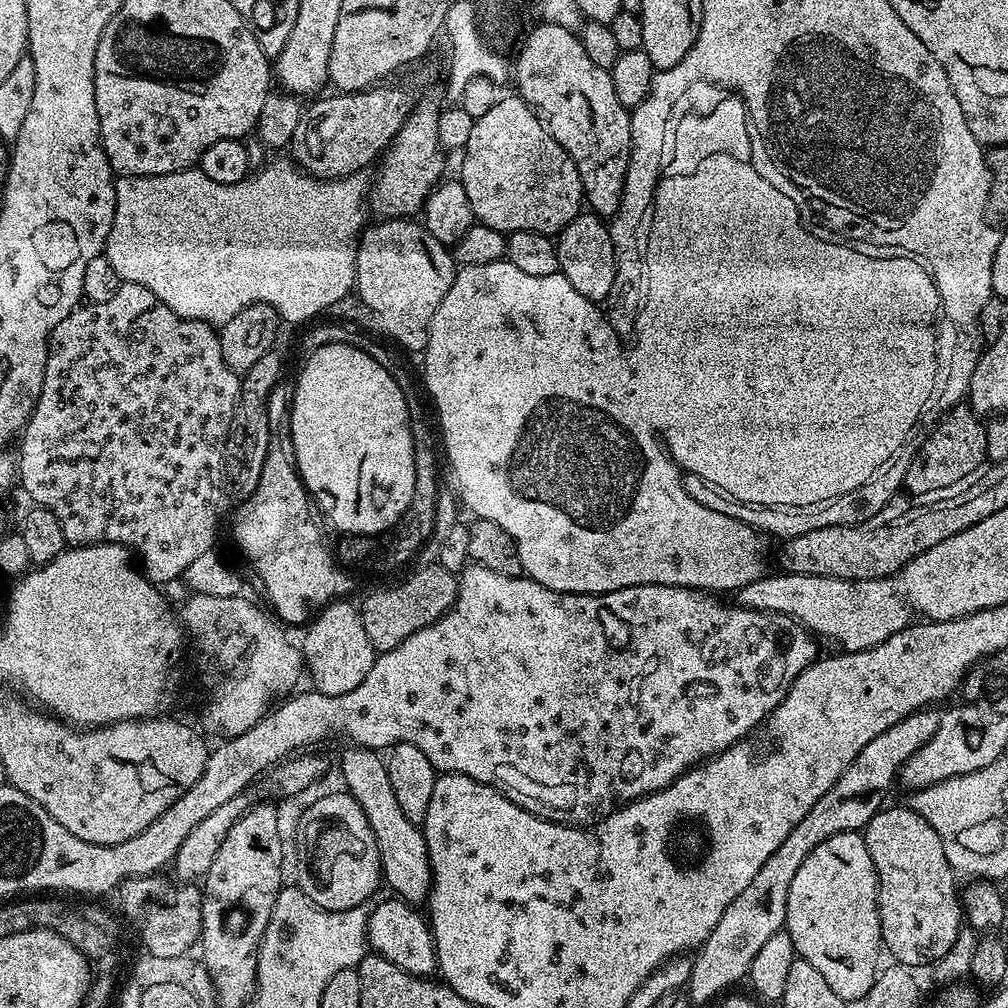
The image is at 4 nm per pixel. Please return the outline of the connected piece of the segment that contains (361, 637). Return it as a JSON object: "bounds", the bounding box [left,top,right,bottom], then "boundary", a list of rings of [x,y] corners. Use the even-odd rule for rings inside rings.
{"bounds":[302,599,378,694],"boundary":[[[347,599],[333,600],[322,611],[316,613],[307,625],[308,633],[302,643],[302,660],[306,672],[312,675],[311,687],[322,694],[346,694],[359,686],[362,678],[370,674],[370,666],[378,655],[370,638],[366,638],[366,626],[362,626],[360,609],[354,603],[347,604]]]}

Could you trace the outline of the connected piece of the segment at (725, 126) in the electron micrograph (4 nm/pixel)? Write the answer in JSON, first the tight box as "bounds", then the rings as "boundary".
{"bounds":[662,94,755,178],"boundary":[[[735,94],[725,96],[728,97],[718,101],[709,112],[704,112],[701,116],[684,116],[681,120],[679,117],[675,121],[674,135],[670,140],[670,155],[663,165],[662,175],[665,178],[686,174],[690,168],[694,168],[700,156],[710,156],[710,158],[724,156],[743,164],[745,168],[751,168],[755,164],[754,133],[750,127],[748,107]]]}

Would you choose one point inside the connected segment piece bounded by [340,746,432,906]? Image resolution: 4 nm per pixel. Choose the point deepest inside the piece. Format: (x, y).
(403, 852)

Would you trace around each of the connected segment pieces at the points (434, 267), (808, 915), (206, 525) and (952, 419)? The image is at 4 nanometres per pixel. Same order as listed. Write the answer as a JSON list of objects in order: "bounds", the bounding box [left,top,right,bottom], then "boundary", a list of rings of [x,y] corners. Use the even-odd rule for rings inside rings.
[{"bounds":[354,218,458,354],"boundary":[[[384,218],[376,222],[373,228],[372,225],[365,227],[364,231],[360,234],[356,246],[356,287],[354,292],[355,295],[360,295],[361,302],[376,315],[376,320],[384,327],[386,335],[393,336],[402,347],[409,348],[410,351],[420,354],[423,353],[424,347],[428,345],[428,327],[432,325],[432,319],[438,310],[438,306],[442,302],[442,298],[446,298],[446,294],[454,282],[457,271],[458,265],[454,259],[453,253],[450,251],[449,245],[438,242],[438,238],[434,238],[434,234],[430,234],[430,230],[426,230],[423,223],[417,222],[412,218]]]},{"bounds":[784,832,882,1002],"boundary":[[[860,832],[834,834],[834,838],[818,842],[790,882],[784,919],[790,942],[794,942],[797,957],[815,966],[845,1002],[863,1001],[882,964],[879,893],[874,862]]]},{"bounds":[18,281,241,586],"boundary":[[[123,281],[121,288],[117,292],[109,294],[105,300],[100,300],[97,304],[85,303],[70,313],[66,318],[62,318],[62,322],[58,322],[58,326],[54,326],[52,337],[48,340],[48,357],[46,358],[46,374],[42,378],[42,390],[38,402],[32,411],[32,417],[28,419],[28,425],[24,427],[22,435],[19,437],[20,456],[18,455],[18,484],[24,487],[26,495],[32,499],[33,505],[50,510],[50,514],[54,514],[54,518],[58,518],[58,523],[62,526],[62,534],[64,535],[65,545],[79,546],[82,544],[120,544],[122,547],[131,550],[138,557],[139,563],[142,565],[142,571],[153,584],[157,586],[165,586],[171,580],[179,581],[183,577],[184,572],[190,566],[190,562],[196,561],[201,554],[213,551],[216,540],[216,527],[220,524],[220,507],[226,504],[226,493],[224,490],[224,443],[228,440],[228,431],[232,425],[234,418],[234,410],[236,403],[240,397],[240,381],[241,377],[234,370],[230,370],[230,366],[226,366],[226,362],[222,358],[222,346],[220,345],[220,333],[215,327],[201,320],[187,320],[178,314],[174,314],[174,310],[170,310],[170,306],[166,306],[154,294],[150,294],[150,290],[146,290],[146,286],[140,286],[137,283]]]},{"bounds":[903,402,988,498],"boundary":[[[961,402],[956,407],[947,409],[935,421],[934,427],[936,429],[925,438],[920,453],[911,457],[905,470],[903,491],[908,491],[912,496],[920,496],[916,498],[932,498],[955,489],[956,485],[975,476],[986,463],[988,430],[981,417],[967,403]]]}]

